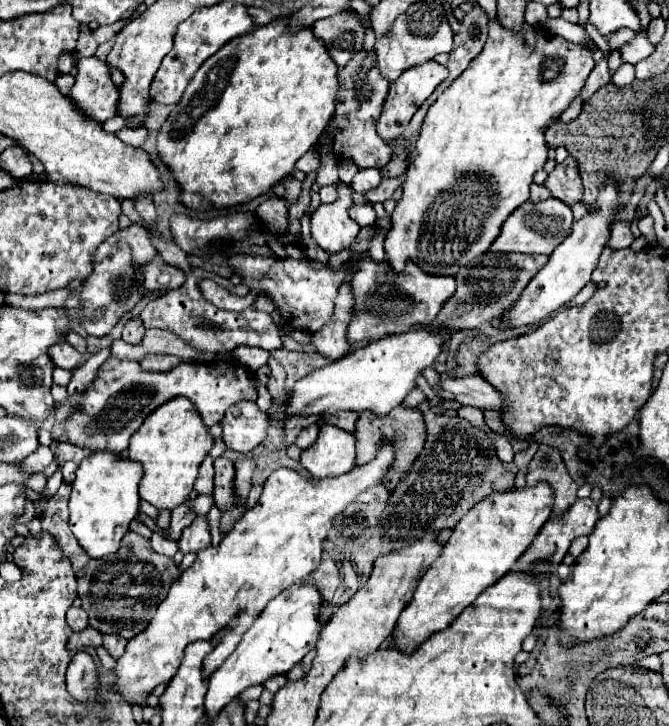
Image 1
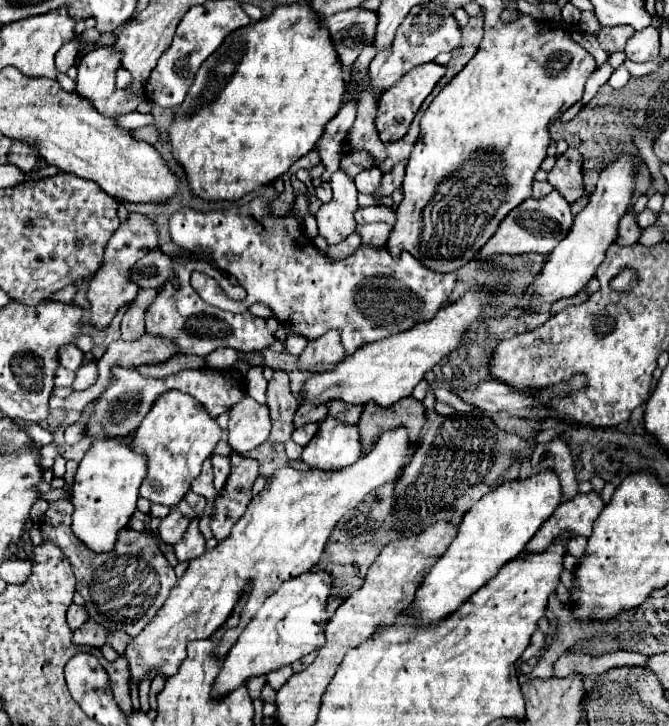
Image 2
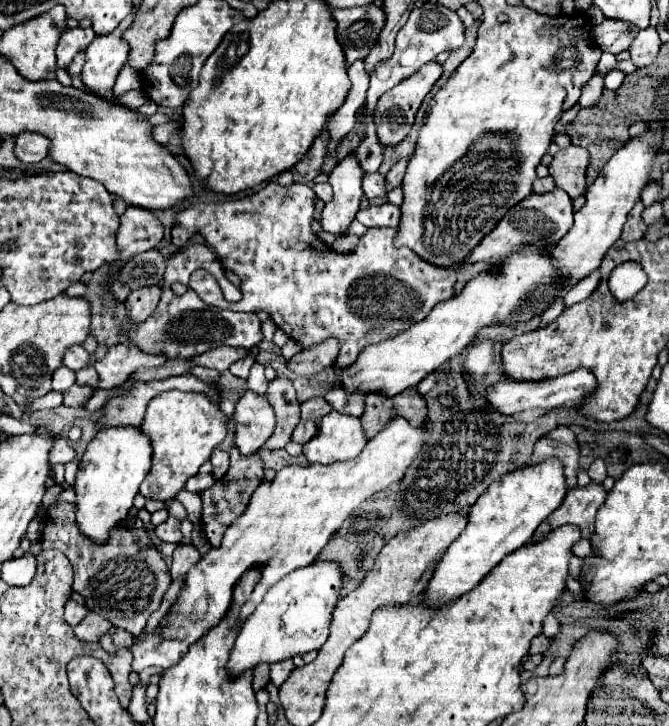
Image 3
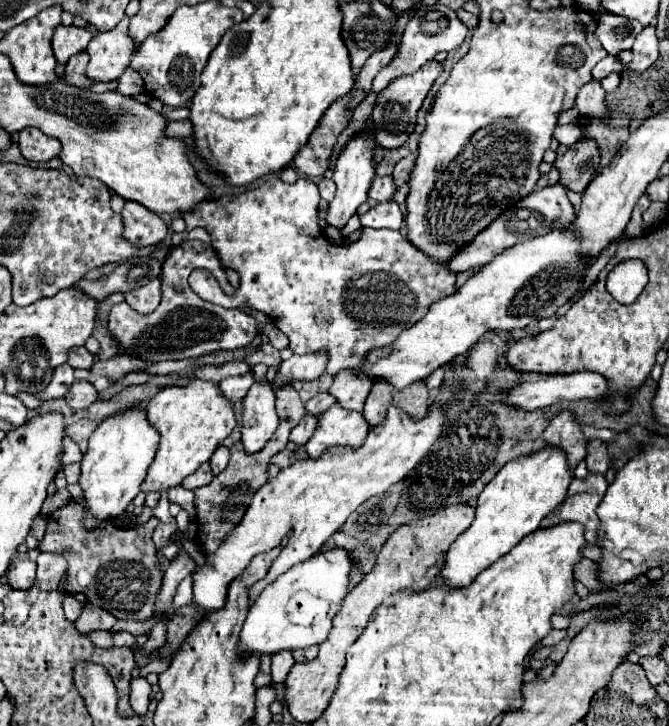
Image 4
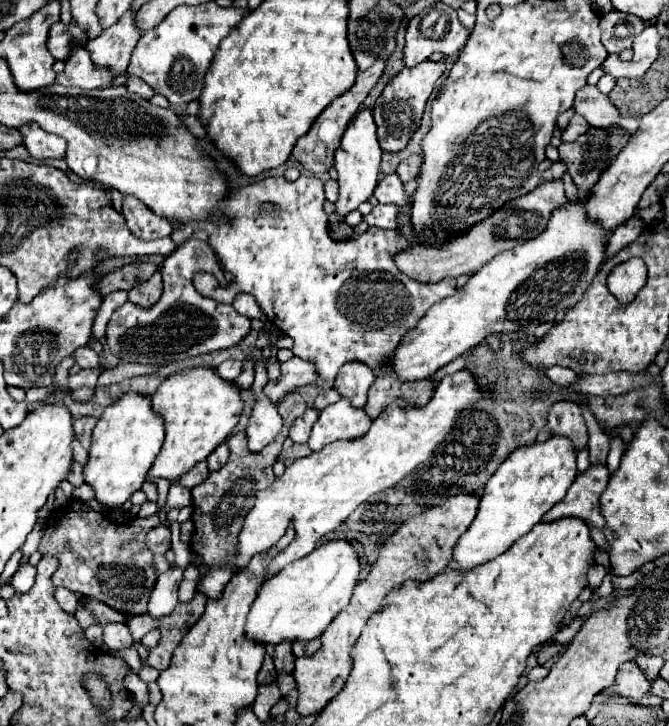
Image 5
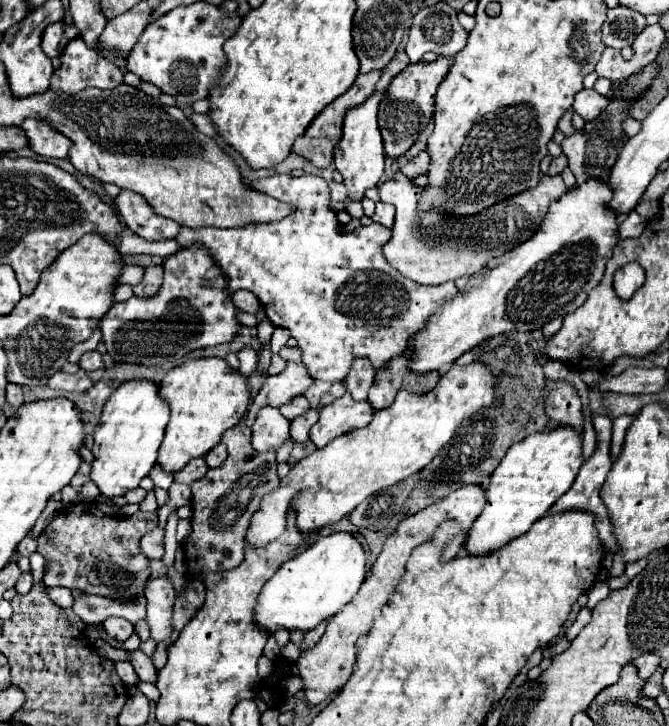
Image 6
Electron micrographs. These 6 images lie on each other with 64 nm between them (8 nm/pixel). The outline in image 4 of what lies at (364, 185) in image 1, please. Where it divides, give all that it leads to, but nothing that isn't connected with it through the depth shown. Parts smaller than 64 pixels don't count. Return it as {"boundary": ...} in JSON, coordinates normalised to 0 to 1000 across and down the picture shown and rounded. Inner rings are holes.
{"boundary":[[[562,242],[562,248],[553,256],[553,273],[562,278],[583,278],[592,267],[592,251],[586,242]]]}

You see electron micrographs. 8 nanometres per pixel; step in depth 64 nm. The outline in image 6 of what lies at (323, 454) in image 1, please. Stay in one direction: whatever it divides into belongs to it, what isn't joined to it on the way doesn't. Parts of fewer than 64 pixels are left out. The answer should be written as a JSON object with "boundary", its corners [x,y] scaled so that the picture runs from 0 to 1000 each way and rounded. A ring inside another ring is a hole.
{"boundary":[[[520,540],[496,556],[478,562],[478,579],[463,592],[463,606],[481,617],[502,601],[511,601],[529,590],[550,587],[559,573],[559,562],[550,551],[529,551]]]}

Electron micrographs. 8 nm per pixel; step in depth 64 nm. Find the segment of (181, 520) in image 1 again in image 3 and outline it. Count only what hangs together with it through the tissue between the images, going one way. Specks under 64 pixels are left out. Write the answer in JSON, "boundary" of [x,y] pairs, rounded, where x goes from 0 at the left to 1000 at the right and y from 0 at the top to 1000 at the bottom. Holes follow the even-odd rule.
{"boundary":[[[254,711],[248,719],[242,719],[239,725],[233,725],[230,733],[233,733],[233,738],[242,747],[260,747],[260,749],[266,749],[269,741],[272,741],[272,736],[269,736],[269,716],[260,713],[260,711]]]}

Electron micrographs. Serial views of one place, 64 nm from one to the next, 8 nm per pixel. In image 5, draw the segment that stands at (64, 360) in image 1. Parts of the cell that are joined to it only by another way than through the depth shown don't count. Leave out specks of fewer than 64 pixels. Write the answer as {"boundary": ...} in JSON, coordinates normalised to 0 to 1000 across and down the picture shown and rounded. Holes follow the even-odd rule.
{"boundary":[[[132,477],[117,479],[111,485],[111,496],[114,496],[114,501],[120,504],[120,508],[146,507],[149,504],[149,490]]]}

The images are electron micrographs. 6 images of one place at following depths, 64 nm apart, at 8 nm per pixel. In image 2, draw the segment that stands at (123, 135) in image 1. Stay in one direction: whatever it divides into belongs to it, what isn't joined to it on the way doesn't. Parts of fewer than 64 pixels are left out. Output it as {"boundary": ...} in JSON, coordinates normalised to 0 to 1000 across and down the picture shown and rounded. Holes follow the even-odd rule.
{"boundary":[[[233,174],[203,176],[200,187],[203,187],[203,190],[209,190],[209,193],[218,193],[218,196],[224,196],[224,198],[236,198],[236,196],[239,196],[239,182],[233,179]]]}

